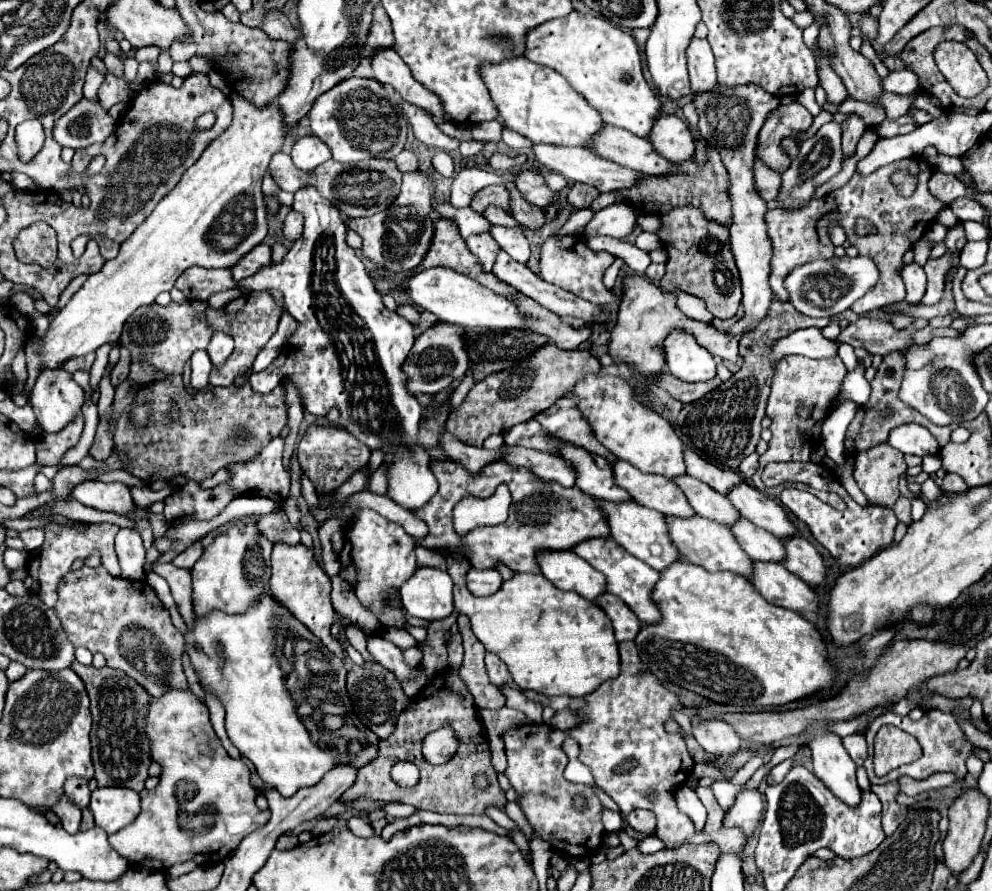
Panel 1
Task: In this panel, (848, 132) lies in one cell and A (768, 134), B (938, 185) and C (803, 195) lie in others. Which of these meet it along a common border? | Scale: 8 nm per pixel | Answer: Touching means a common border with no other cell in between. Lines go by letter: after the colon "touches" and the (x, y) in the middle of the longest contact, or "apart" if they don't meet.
A: apart
B: apart
C: touches (840, 142)

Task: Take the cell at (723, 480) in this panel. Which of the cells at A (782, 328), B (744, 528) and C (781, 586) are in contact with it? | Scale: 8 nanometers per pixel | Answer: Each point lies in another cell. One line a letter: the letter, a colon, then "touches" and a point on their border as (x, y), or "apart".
A: touches (709, 461)
B: apart
C: apart

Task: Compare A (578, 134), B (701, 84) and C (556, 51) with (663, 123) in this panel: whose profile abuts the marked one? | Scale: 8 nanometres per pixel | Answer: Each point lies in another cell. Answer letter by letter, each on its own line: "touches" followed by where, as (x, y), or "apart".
A: apart
B: apart
C: touches (653, 125)

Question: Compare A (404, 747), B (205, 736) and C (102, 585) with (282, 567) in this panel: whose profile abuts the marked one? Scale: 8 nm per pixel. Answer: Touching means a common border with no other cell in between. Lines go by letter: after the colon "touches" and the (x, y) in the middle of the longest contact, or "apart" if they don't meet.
A: apart
B: apart
C: apart

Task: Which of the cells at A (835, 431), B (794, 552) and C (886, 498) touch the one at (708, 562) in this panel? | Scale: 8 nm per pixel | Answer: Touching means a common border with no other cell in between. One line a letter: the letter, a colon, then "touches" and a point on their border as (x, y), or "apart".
A: apart
B: apart
C: apart

